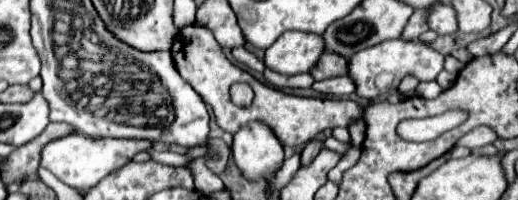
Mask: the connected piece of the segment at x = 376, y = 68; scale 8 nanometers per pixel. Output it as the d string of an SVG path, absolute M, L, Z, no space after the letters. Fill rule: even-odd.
M391 39L391 41L383 41L375 47L367 47L365 51L359 51L357 55L353 55L349 59L349 75L355 79L357 85L357 95L363 99L373 99L379 97L383 93L391 93L397 91L397 85L401 83L401 79L405 75L413 75L419 81L431 81L439 75L439 71L443 69L443 61L445 57L441 53L437 53L435 49L431 49L427 43L421 41L403 41L403 39ZM389 73L391 75L391 83L389 87L379 87L379 75Z

